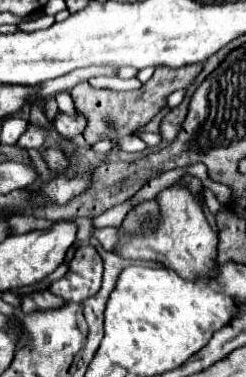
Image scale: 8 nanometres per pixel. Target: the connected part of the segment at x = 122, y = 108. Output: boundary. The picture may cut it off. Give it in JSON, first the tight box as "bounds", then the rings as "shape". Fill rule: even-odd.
{"bounds":[70,65,202,145],"shape":[[[190,65],[190,67],[180,67],[178,71],[154,71],[152,79],[142,85],[142,89],[138,91],[128,91],[128,93],[116,93],[116,91],[108,91],[108,89],[94,89],[88,83],[80,83],[76,85],[70,95],[76,103],[76,109],[82,111],[88,119],[88,127],[84,131],[84,139],[88,145],[94,145],[94,141],[100,139],[118,139],[130,133],[140,131],[162,107],[166,107],[166,99],[170,93],[178,91],[178,89],[186,89],[202,71],[202,65]]]}

